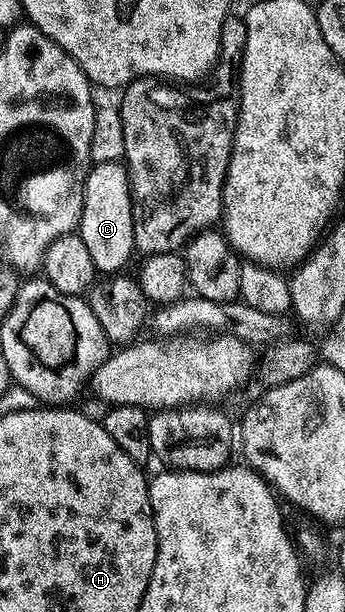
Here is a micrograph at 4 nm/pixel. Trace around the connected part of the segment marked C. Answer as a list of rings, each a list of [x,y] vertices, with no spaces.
[[[105,162],[95,164],[88,171],[87,180],[83,184],[83,213],[79,219],[77,229],[79,235],[89,249],[93,257],[93,266],[99,274],[119,274],[124,271],[127,259],[131,252],[136,251],[135,239],[133,238],[133,210],[131,209],[131,184],[127,180],[127,169],[119,162]]]

